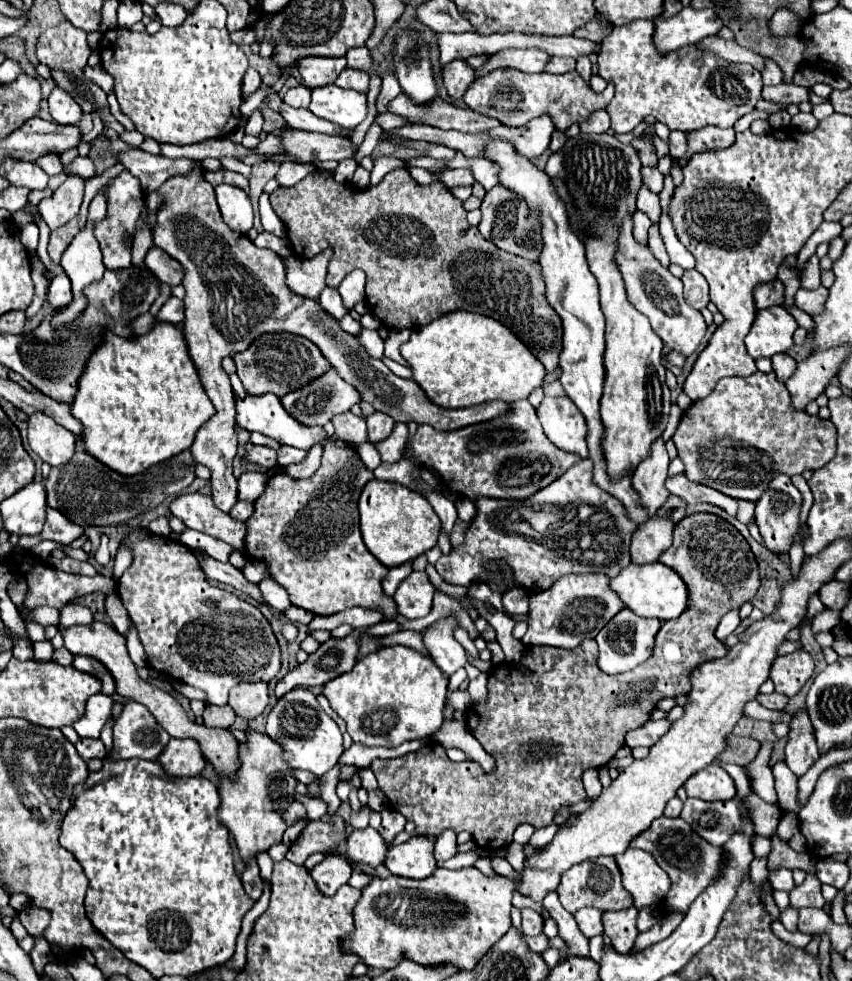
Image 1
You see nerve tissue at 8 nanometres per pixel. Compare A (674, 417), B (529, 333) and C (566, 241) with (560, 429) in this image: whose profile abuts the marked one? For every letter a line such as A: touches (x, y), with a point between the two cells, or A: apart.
A: apart
B: apart
C: touches (584, 420)

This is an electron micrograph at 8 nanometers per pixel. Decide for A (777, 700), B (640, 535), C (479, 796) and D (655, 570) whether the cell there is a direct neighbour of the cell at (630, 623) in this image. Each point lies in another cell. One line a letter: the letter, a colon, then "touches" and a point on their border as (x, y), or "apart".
A: apart
B: apart
C: touches (626, 671)
D: touches (643, 616)

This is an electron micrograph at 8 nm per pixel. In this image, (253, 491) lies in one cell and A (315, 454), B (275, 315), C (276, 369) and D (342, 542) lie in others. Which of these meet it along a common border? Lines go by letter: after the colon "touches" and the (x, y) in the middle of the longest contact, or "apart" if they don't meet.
A: apart
B: touches (237, 489)
C: apart
D: touches (264, 489)

